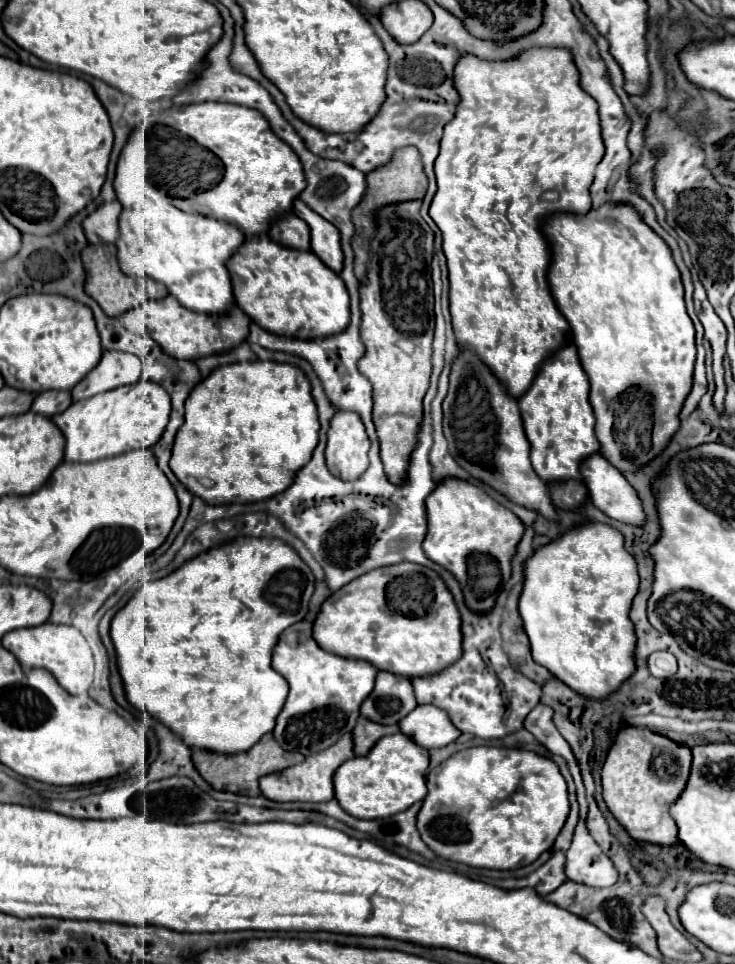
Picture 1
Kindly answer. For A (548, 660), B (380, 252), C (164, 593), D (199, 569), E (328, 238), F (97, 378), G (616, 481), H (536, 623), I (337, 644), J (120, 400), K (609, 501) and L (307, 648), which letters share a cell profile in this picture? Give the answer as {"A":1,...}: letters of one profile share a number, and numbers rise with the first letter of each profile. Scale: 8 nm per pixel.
{"A":1,"B":2,"C":3,"D":3,"E":4,"F":5,"G":6,"H":1,"I":7,"J":8,"K":6,"L":9}

